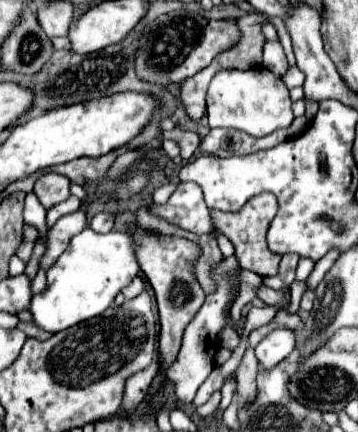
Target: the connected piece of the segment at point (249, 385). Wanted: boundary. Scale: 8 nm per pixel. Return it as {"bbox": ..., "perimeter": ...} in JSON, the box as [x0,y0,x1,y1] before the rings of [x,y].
{"bbox":[235,351,257,403],"perimeter":[[[247,351],[235,371],[237,378],[237,393],[242,395],[247,403],[255,399],[255,377],[257,377],[257,357],[253,351]]]}

